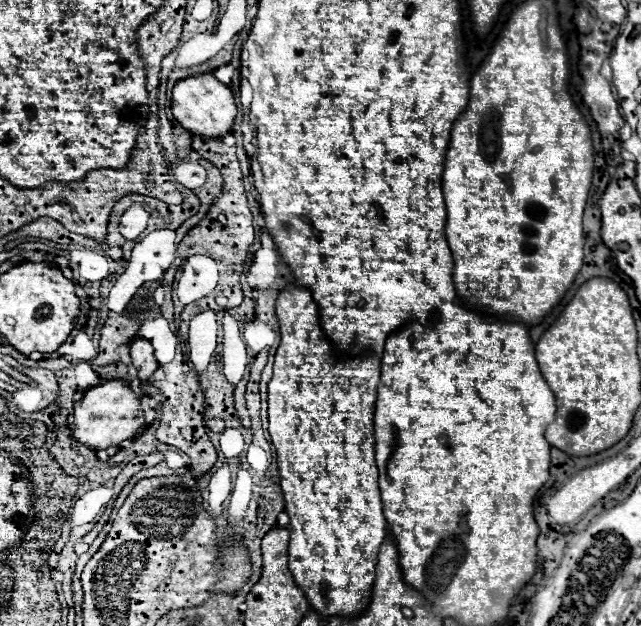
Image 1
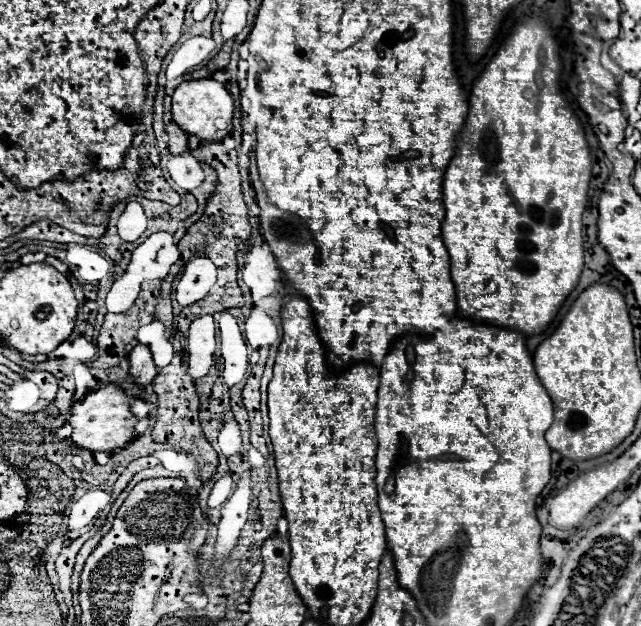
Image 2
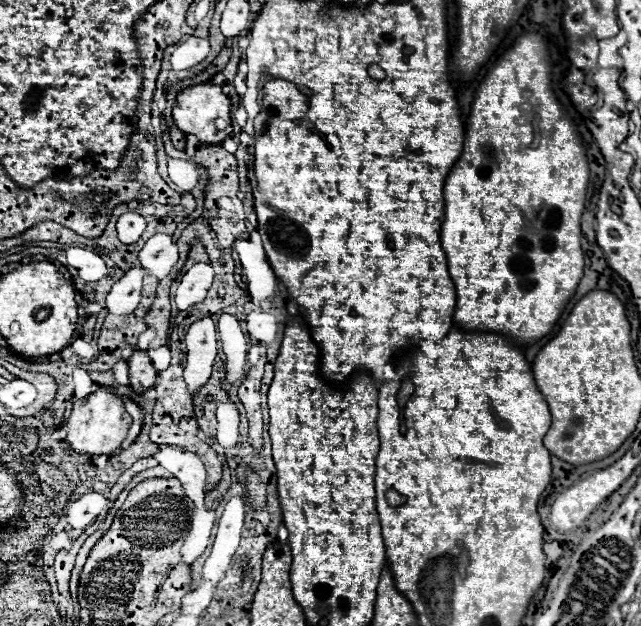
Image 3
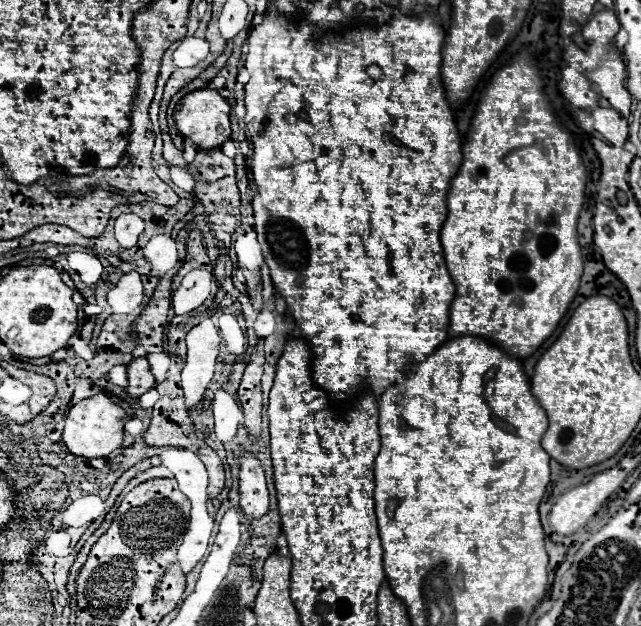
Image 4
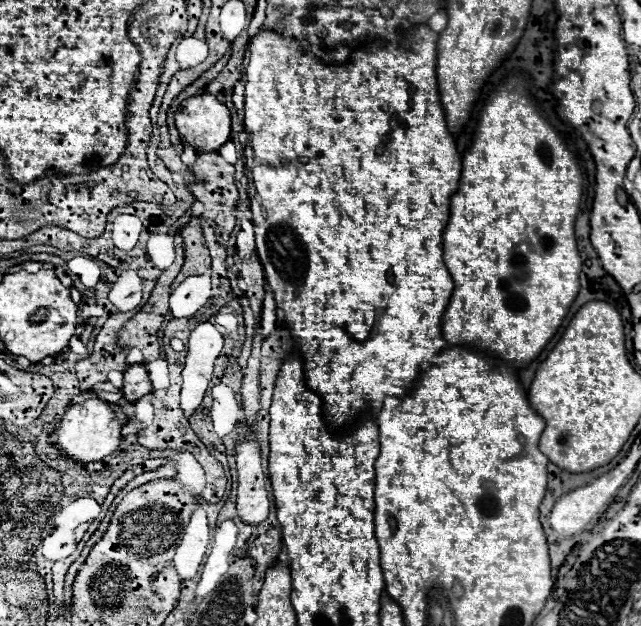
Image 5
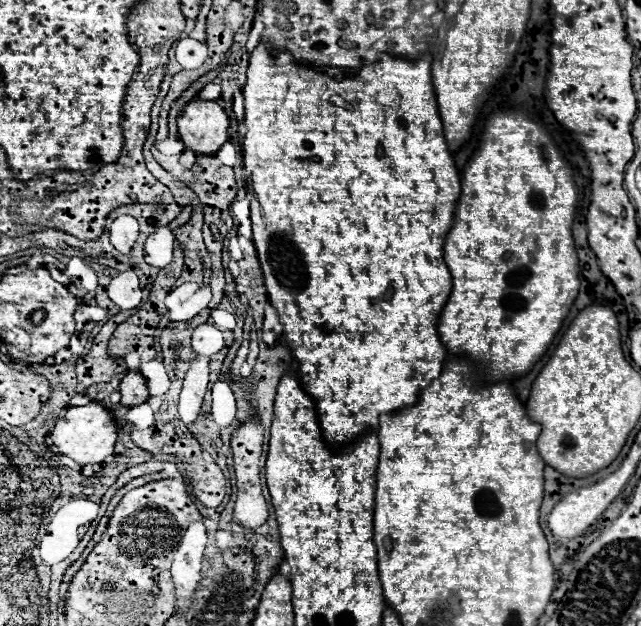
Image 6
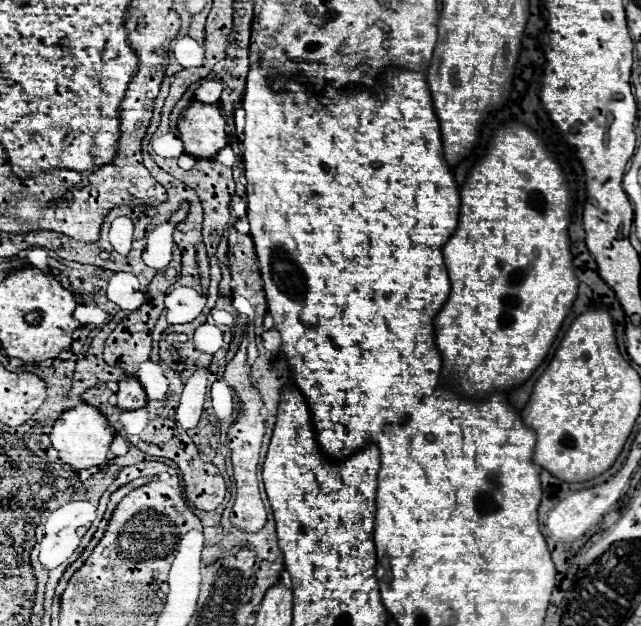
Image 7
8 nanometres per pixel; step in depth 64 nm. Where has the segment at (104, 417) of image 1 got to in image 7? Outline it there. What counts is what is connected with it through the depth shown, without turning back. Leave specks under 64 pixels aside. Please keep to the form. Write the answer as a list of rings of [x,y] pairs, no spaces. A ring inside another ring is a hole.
[[[80,404],[72,410],[66,410],[52,426],[50,432],[50,446],[58,450],[58,456],[64,464],[72,466],[76,472],[102,466],[106,462],[106,452],[112,444],[114,438],[114,428],[108,424],[108,420],[96,410],[94,406]]]

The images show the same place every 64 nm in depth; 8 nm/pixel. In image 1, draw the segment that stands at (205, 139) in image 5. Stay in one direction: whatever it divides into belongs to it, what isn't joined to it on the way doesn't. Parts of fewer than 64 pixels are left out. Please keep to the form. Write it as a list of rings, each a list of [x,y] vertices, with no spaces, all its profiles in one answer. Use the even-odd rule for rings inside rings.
[[[202,74],[202,76],[192,76],[186,80],[180,80],[174,86],[172,92],[172,114],[178,120],[182,128],[196,136],[204,138],[222,138],[224,134],[230,132],[234,118],[236,118],[236,102],[232,96],[232,90],[218,82],[212,74]]]

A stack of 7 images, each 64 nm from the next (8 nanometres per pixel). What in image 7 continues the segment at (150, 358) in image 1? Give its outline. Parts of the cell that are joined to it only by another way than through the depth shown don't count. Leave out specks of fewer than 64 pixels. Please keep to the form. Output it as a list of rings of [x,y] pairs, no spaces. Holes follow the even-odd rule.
[[[122,378],[118,382],[118,402],[116,406],[120,410],[138,410],[146,406],[146,394],[136,378]]]

